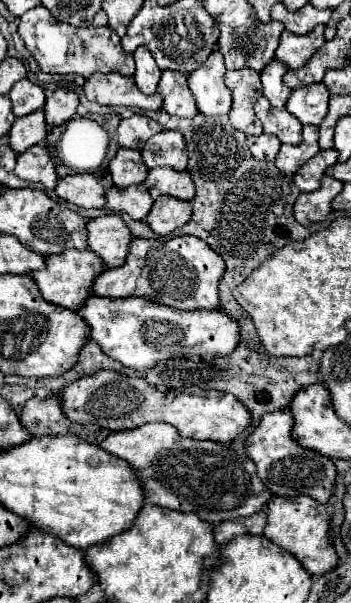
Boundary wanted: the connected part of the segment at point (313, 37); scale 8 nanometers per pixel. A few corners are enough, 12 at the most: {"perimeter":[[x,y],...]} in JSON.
{"perimeter":[[323,24],[311,34],[283,30],[275,58],[289,70],[305,62],[325,42]]}

